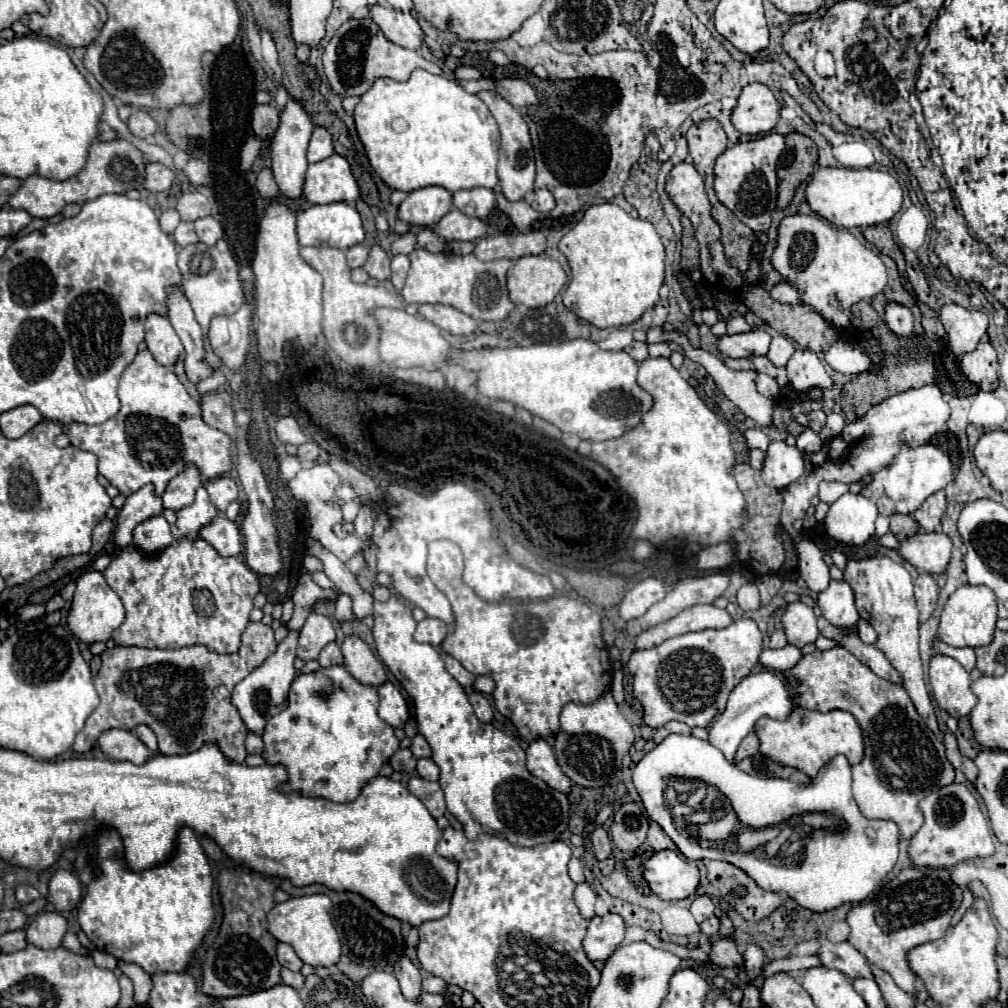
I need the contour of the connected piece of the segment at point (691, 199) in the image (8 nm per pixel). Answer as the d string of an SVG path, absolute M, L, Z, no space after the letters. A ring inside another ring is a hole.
M683 161L683 163L677 163L671 169L671 173L667 175L665 191L671 197L671 201L681 209L681 213L691 219L691 223L695 227L695 237L697 237L699 247L701 247L701 273L707 281L711 281L715 285L721 285L729 291L737 291L743 285L757 285L761 281L759 263L755 259L751 259L749 269L745 273L737 273L737 269L733 269L733 265L729 265L729 257L725 257L725 249L721 245L721 229L711 217L711 203L709 203L707 193L705 193L703 177L697 173L697 169L691 163Z

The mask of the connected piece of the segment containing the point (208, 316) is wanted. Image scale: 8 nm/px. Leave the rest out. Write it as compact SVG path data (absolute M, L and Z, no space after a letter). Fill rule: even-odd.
M221 239L213 247L203 243L187 245L179 251L179 269L183 275L183 293L189 299L195 319L203 333L209 329L209 321L217 315L233 315L243 305L243 287L239 279L239 267L231 255L227 243Z

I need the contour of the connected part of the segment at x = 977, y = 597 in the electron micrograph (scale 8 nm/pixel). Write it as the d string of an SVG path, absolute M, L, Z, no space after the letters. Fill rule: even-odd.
M961 585L945 603L937 637L951 647L981 647L993 641L997 623L997 597L985 585Z

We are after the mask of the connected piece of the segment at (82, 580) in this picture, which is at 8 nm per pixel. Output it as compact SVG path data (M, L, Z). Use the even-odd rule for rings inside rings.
M87 569L79 579L77 579L77 589L75 597L71 603L71 611L67 617L67 623L71 631L83 641L83 643L95 643L95 641L107 641L111 633L125 621L125 607L121 599L113 593L113 589L107 585L105 577L101 571Z

